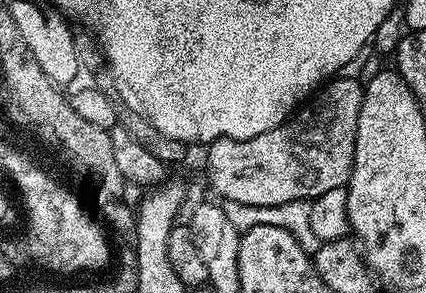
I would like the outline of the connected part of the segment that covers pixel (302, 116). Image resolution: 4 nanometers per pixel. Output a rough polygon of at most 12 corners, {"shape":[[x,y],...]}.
{"shape":[[337,76],[271,132],[208,143],[216,197],[348,187],[362,93]]}

